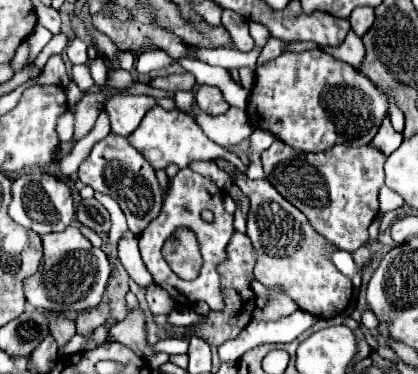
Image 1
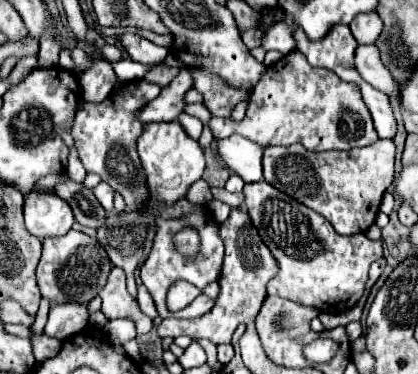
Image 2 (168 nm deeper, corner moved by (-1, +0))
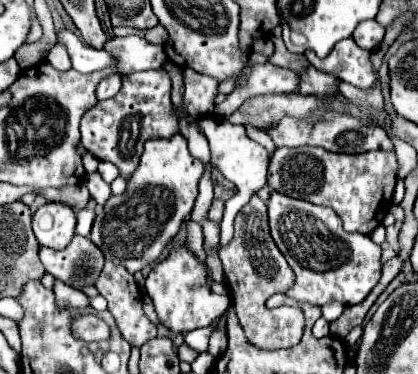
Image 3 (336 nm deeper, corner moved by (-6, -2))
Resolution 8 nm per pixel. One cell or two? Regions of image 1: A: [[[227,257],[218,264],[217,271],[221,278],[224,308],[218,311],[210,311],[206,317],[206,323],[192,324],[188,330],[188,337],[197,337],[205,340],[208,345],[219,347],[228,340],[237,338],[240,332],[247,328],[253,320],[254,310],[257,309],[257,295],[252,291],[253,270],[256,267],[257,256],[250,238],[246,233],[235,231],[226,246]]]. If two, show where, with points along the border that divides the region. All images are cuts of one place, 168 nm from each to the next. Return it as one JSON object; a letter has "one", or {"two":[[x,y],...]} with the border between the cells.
{"A":"one"}

